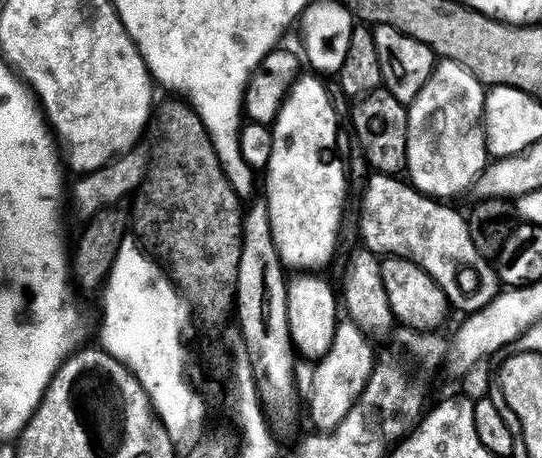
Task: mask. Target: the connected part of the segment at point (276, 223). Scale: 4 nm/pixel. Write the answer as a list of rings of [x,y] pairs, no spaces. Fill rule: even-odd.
[[[302,74],[285,98],[285,104],[277,115],[276,123],[272,124],[272,129],[273,152],[267,168],[269,180],[265,183],[264,198],[269,204],[269,229],[273,234],[273,244],[286,268],[294,267],[297,273],[317,273],[320,267],[332,261],[337,251],[347,192],[345,164],[336,155],[336,151],[339,151],[337,111],[329,100],[328,89],[315,76]]]

